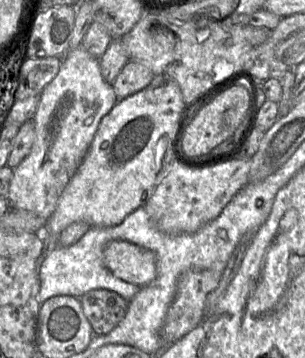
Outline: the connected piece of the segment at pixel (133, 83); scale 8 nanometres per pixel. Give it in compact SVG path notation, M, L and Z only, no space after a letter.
M129 60L112 83L118 101L146 88L154 76L144 63Z

